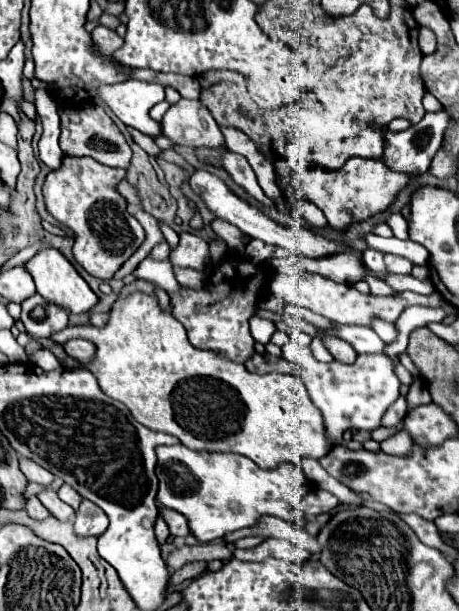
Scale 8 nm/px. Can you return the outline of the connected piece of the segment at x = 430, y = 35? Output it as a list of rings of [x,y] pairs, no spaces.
[[[424,29],[424,35],[418,35],[418,45],[423,55],[435,52],[437,46],[436,36],[431,30]]]

